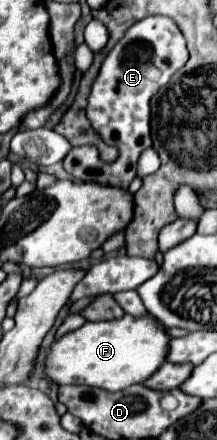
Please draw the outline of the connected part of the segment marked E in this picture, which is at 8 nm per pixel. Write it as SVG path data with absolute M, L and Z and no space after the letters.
M147 16L135 22L105 56L87 98L87 118L93 130L105 144L119 148L119 158L107 164L99 158L97 146L75 146L63 160L65 170L77 180L95 180L127 188L137 176L137 160L141 152L151 148L151 98L185 66L187 58L183 32L169 16Z

